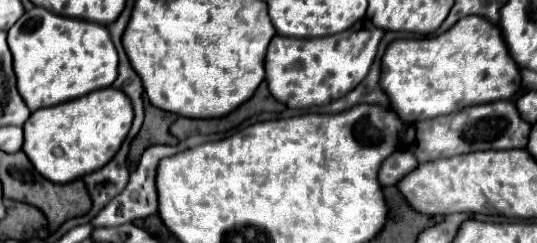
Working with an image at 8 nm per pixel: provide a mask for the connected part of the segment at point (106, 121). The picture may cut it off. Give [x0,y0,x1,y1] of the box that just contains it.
[22,86,132,184]

